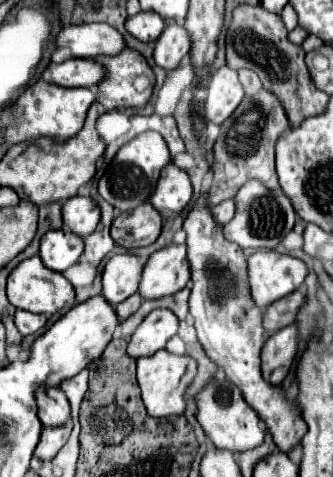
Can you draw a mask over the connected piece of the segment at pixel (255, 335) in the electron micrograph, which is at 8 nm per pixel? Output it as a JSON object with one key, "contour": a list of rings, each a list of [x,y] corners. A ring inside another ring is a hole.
{"contour":[[[202,193],[184,219],[184,231],[188,233],[188,259],[192,269],[192,295],[190,295],[190,315],[194,317],[194,327],[198,339],[206,349],[208,357],[226,371],[226,377],[242,389],[248,405],[266,423],[276,447],[282,453],[296,449],[306,433],[306,423],[300,411],[284,397],[282,387],[272,387],[262,379],[260,373],[260,349],[266,341],[262,327],[262,309],[252,303],[248,275],[246,275],[246,255],[236,243],[230,243],[222,227],[214,221],[208,207],[208,193]]]}

